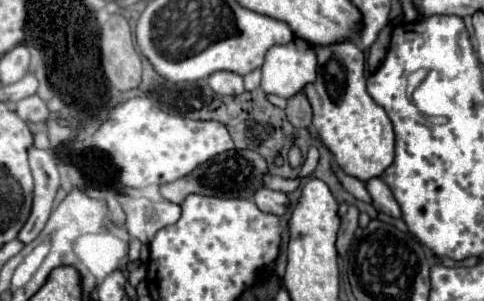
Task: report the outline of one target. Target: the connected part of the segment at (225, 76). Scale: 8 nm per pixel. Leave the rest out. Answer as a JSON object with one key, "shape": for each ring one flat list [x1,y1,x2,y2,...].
{"shape":[[216,71,208,77,208,83,218,95,242,95,244,93,244,77,230,71]]}

